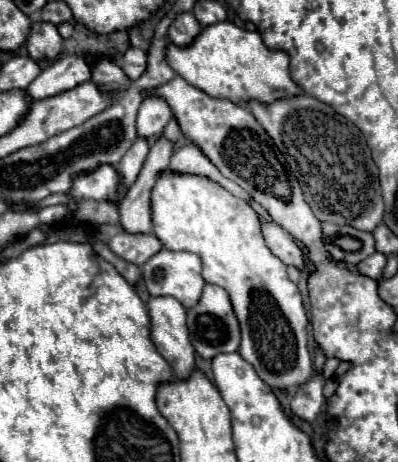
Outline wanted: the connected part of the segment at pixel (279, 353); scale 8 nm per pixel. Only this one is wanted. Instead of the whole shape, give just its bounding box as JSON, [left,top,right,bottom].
[151,170,313,390]

